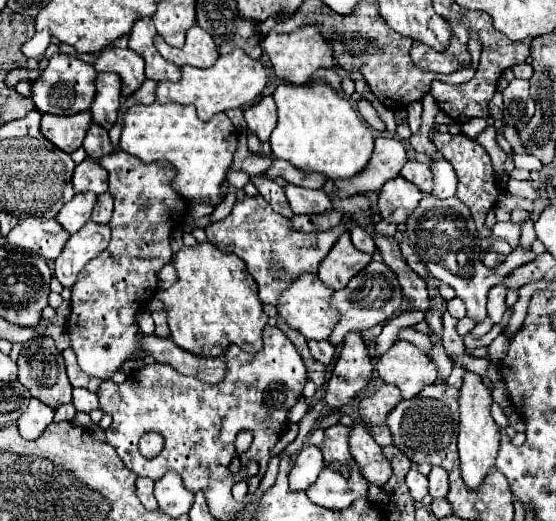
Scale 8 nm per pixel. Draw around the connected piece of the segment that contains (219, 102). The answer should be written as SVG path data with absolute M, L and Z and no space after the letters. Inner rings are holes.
M235 49L229 55L221 55L217 63L209 69L197 69L191 65L181 67L181 81L161 81L157 85L157 101L159 103L179 103L179 105L195 105L197 115L203 121L209 121L219 111L229 111L237 107L251 105L263 91L267 83L265 69L259 61L245 55L245 51Z

